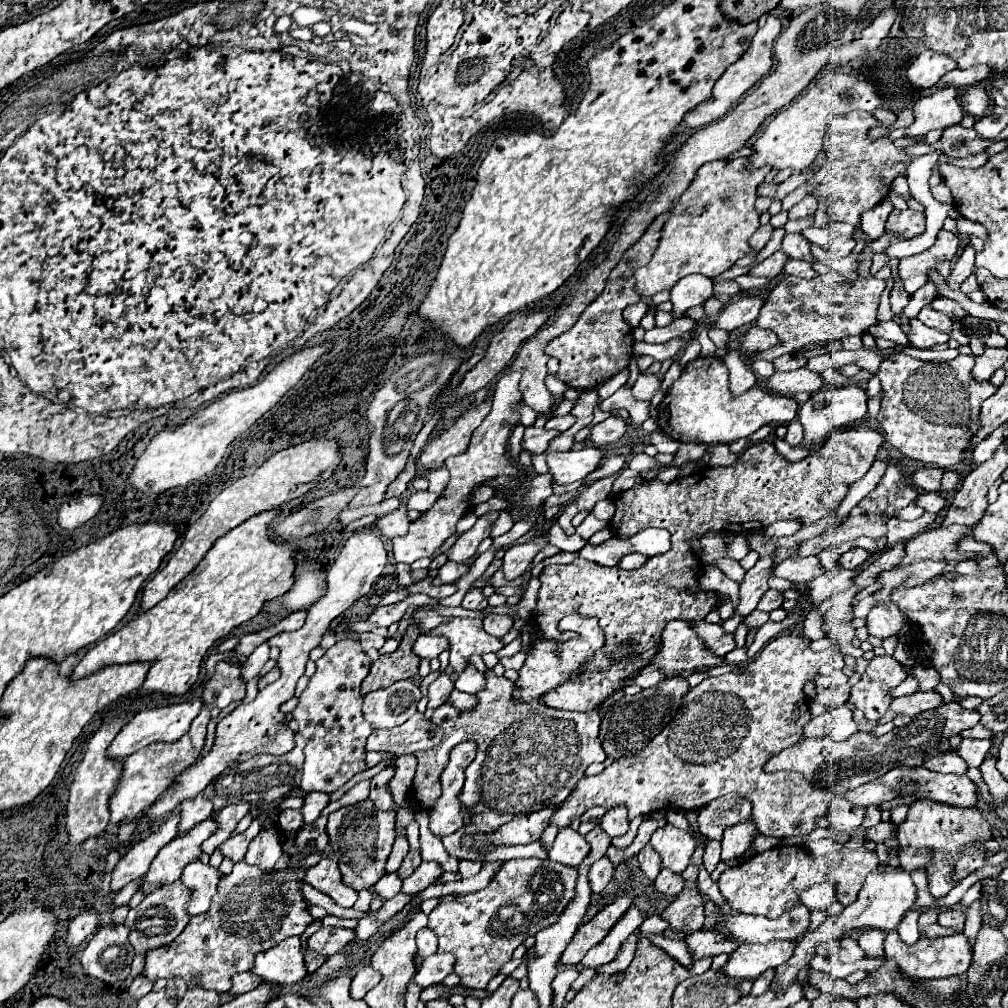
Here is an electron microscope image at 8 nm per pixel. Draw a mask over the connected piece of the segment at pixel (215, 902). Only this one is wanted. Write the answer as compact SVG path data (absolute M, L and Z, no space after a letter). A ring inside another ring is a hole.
M237 862L233 872L219 880L217 894L213 896L207 914L193 916L181 936L167 948L155 948L155 952L149 952L145 956L143 974L151 980L183 976L187 982L197 974L203 988L227 992L233 974L251 970L251 958L255 958L255 952L273 948L289 936L303 934L313 920L299 890L303 874L305 870L301 866L263 872L245 862Z

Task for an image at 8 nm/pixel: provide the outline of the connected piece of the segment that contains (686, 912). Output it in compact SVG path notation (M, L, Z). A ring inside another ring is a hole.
M687 884L683 892L677 896L675 902L671 902L665 912L661 912L661 918L669 924L675 932L693 934L701 930L703 926L703 902L697 890L697 884Z

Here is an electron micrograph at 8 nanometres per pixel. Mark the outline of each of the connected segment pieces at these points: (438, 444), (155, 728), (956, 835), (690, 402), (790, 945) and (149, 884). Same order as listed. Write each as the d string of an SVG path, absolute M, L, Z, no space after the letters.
M489 390L487 400L481 406L467 410L447 432L433 438L423 448L423 452L419 456L419 464L427 470L435 470L435 468L441 468L449 456L457 456L463 450L467 450L473 430L483 422L483 418L489 414L489 410L491 410L491 390Z
M201 700L179 702L179 704L155 708L155 710L143 710L139 714L135 714L131 718L131 722L121 728L121 732L109 744L107 756L111 760L125 760L133 752L137 752L137 750L141 750L141 748L145 748L149 744L155 744L155 742L177 742L189 730L189 726L191 726L193 718L199 714L199 710L201 710Z
M917 800L909 806L905 822L897 826L899 840L899 860L903 870L915 872L925 870L929 862L945 860L953 866L953 882L967 878L977 868L985 866L987 852L983 848L973 848L971 844L985 844L993 840L993 830L989 822L981 816L979 808L959 808L949 804L939 804L931 800Z
M697 358L689 362L679 380L665 394L659 404L659 428L679 442L697 442L697 444L729 444L737 438L751 436L765 424L783 424L791 422L797 414L797 402L787 396L769 394L763 388L753 386L749 392L733 398L729 392L729 370L715 358Z
M775 940L767 944L741 944L723 966L723 972L729 980L759 976L765 970L777 968L779 964L787 962L793 950L795 942L791 940Z
M209 816L207 820L195 824L185 836L173 838L163 850L159 850L159 854L151 862L151 868L147 870L147 874L143 878L141 890L145 894L149 894L165 884L179 880L183 868L187 864L199 860L201 844L217 830L219 830L219 824Z

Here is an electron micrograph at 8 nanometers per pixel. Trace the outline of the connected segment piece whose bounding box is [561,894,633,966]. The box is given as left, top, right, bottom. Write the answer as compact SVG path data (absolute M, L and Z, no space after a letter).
M627 894L617 896L611 904L607 904L603 910L599 910L589 922L579 926L573 940L567 944L565 952L561 954L561 962L565 966L579 964L583 960L583 956L587 954L587 950L591 950L595 944L599 944L607 936L611 926L625 914L625 910L631 906L631 902L633 900Z

